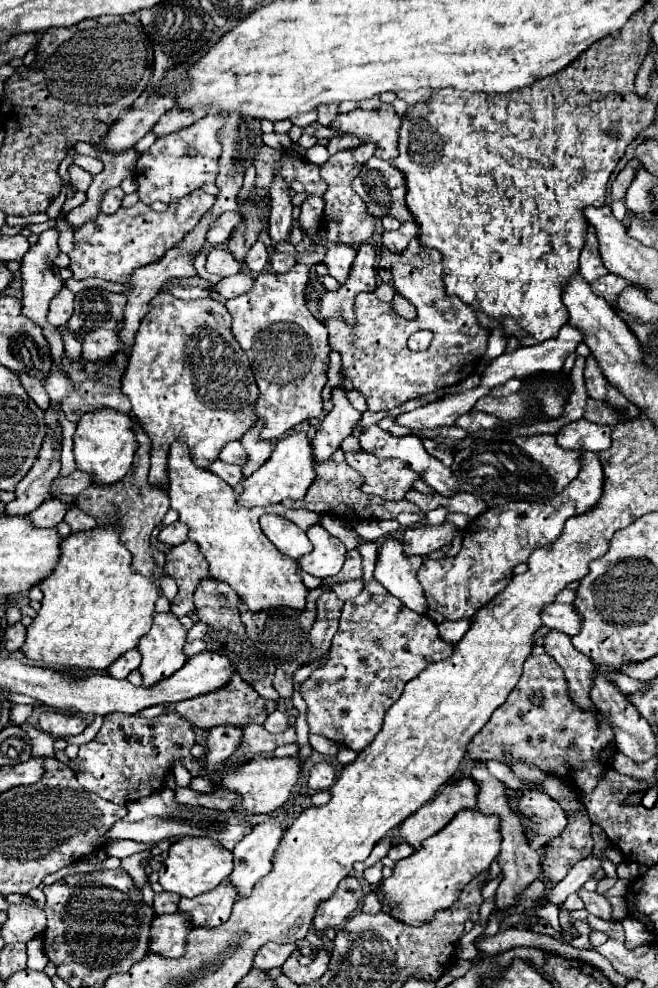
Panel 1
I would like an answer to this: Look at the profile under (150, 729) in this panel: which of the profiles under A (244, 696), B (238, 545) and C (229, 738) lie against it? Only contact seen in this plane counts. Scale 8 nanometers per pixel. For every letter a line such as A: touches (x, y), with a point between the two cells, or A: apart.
A: touches (185, 718)
B: apart
C: touches (204, 766)

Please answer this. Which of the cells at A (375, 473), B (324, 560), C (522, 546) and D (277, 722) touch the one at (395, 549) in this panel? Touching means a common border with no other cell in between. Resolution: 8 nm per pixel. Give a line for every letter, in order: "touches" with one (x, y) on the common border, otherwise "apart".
A: apart
B: apart
C: touches (421, 585)
D: apart

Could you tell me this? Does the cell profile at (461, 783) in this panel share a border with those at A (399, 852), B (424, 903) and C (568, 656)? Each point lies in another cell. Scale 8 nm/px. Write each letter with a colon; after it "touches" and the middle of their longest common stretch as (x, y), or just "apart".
A: touches (408, 843)
B: touches (445, 825)
C: apart

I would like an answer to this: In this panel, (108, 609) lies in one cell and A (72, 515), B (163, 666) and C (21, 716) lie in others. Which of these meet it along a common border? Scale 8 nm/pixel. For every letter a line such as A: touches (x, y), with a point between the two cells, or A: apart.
A: touches (84, 531)
B: touches (147, 631)
C: apart

